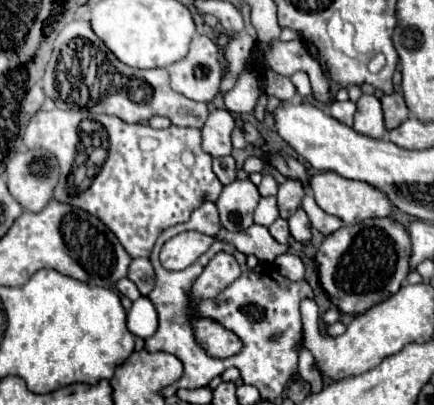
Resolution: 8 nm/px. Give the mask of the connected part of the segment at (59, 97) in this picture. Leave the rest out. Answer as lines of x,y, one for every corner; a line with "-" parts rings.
72,21
58,33
42,87
58,109
86,109
90,113
116,115
126,123
144,123
152,115
164,115
172,125
200,129
208,115
206,103
186,99
170,87
166,69
134,69
120,63
94,35
88,21

